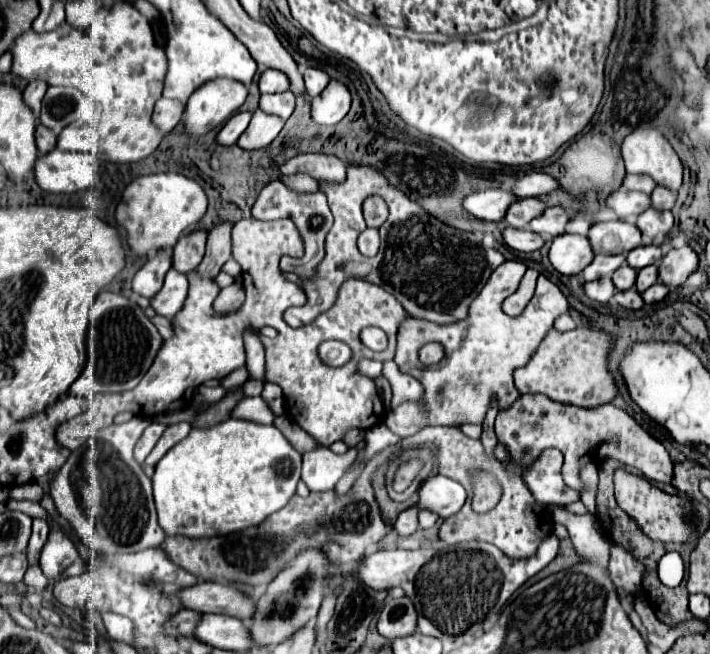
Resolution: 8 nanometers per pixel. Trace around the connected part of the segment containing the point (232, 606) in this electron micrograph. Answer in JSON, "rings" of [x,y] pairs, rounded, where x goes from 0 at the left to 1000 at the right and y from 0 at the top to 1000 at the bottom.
{"rings":[[[280,890],[269,899],[255,902],[252,917],[258,920],[261,930],[283,939],[300,936],[300,939],[323,939],[339,948],[356,945],[359,917],[351,917],[351,911],[339,911],[339,905],[334,905],[334,899],[328,899],[325,893]]]}

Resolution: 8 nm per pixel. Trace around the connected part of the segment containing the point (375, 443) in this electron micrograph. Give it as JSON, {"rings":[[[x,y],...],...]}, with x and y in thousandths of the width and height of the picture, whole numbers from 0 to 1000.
{"rings":[[[534,648],[523,657],[517,657],[514,673],[517,673],[517,691],[514,691],[514,706],[517,706],[528,691],[534,691],[537,685],[545,685],[551,679],[559,679],[565,670],[556,667],[542,648]]]}

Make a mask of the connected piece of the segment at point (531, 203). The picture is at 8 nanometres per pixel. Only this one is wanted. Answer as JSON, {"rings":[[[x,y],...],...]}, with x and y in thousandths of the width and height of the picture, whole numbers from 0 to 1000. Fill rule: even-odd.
{"rings":[[[734,303],[725,312],[720,312],[720,318],[714,321],[711,339],[723,349],[742,349],[745,336],[756,333],[765,321],[768,315],[762,312],[759,303]]]}

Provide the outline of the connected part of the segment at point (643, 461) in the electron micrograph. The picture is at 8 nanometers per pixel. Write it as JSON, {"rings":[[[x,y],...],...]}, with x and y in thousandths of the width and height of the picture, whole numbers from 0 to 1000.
{"rings":[[[737,602],[731,606],[717,624],[703,627],[697,642],[697,664],[700,673],[708,676],[723,697],[723,709],[711,709],[720,725],[734,728],[737,713],[748,709],[762,688],[768,685],[785,685],[793,691],[796,706],[790,716],[790,726],[796,740],[818,752],[818,734],[815,734],[815,716],[832,685],[838,688],[844,682],[844,703],[852,697],[863,697],[880,713],[903,722],[911,734],[942,740],[948,731],[948,706],[942,700],[942,691],[937,682],[914,664],[906,651],[894,645],[892,636],[886,636],[880,627],[852,618],[838,627],[824,627],[801,618],[790,618],[782,612],[773,612],[762,602]]]}

